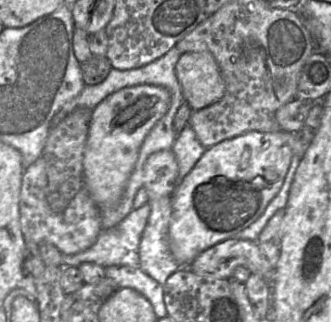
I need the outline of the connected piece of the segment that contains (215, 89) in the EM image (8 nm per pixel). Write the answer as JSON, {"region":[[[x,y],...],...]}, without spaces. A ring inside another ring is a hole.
{"region":[[[209,52],[182,54],[175,67],[185,102],[198,111],[219,101],[225,92],[219,66]]]}

